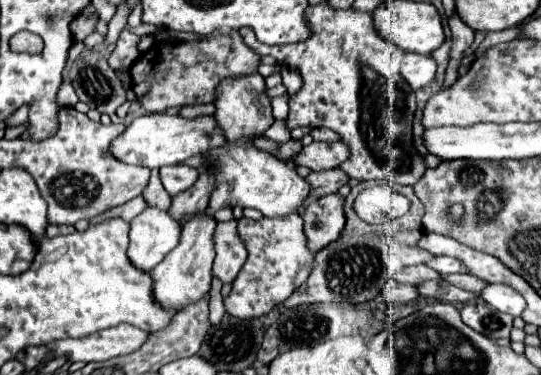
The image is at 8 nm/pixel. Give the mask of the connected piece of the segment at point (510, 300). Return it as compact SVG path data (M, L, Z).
M487 284L479 296L495 310L507 312L511 316L519 316L525 310L525 300L519 296L519 292L505 284Z

